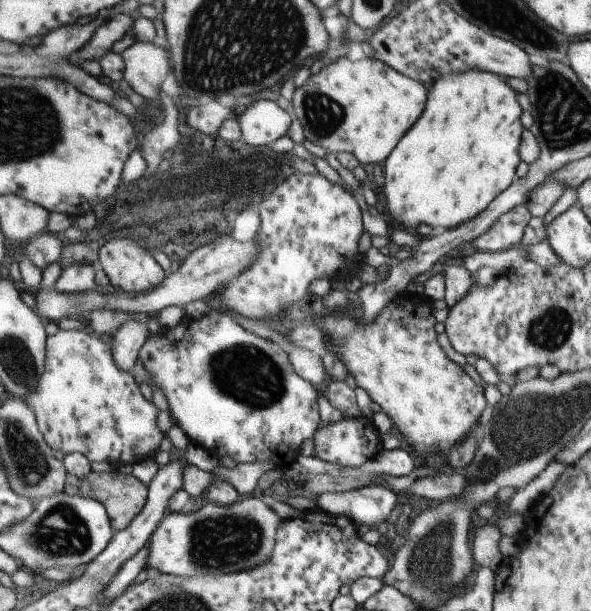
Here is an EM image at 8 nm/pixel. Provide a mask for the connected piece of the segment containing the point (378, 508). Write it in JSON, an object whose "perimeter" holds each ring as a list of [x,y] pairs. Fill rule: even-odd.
{"perimeter":[[[366,485],[360,489],[350,489],[350,491],[332,492],[320,494],[316,501],[316,509],[322,510],[332,515],[344,515],[355,525],[369,525],[371,529],[376,529],[380,523],[387,521],[387,517],[396,507],[397,495],[384,485]]]}

